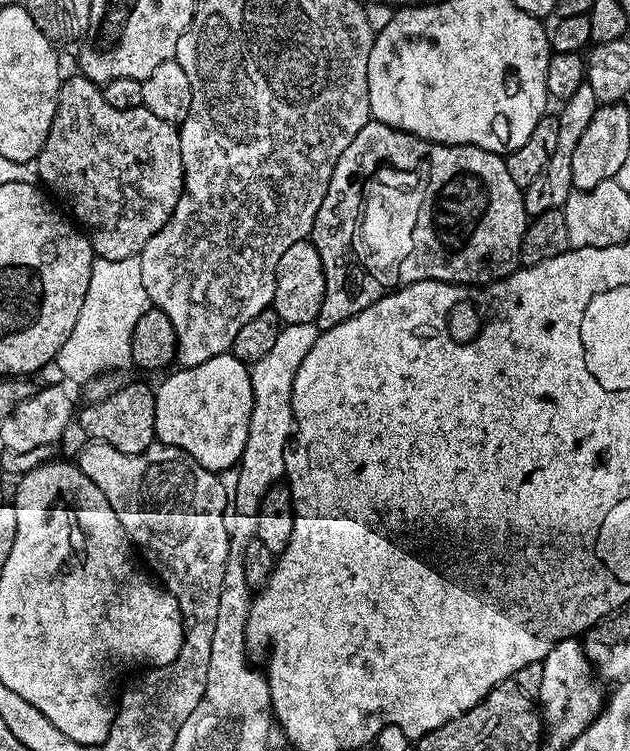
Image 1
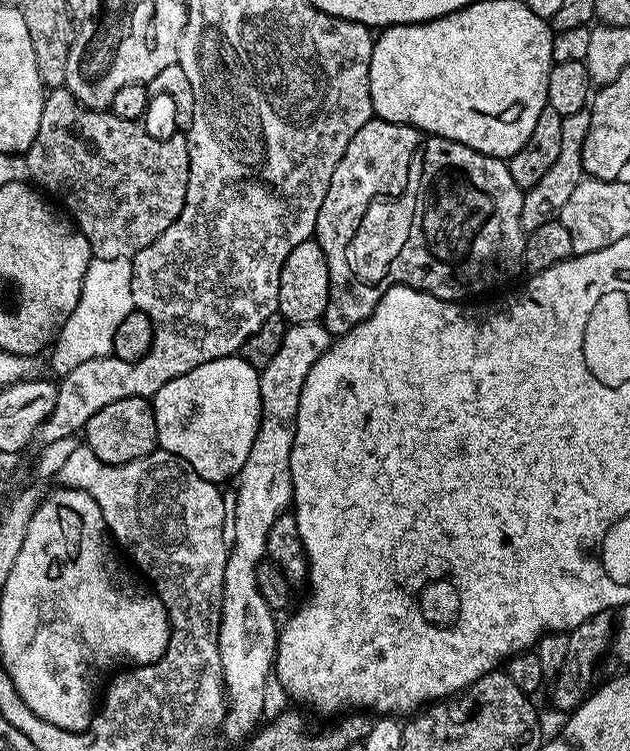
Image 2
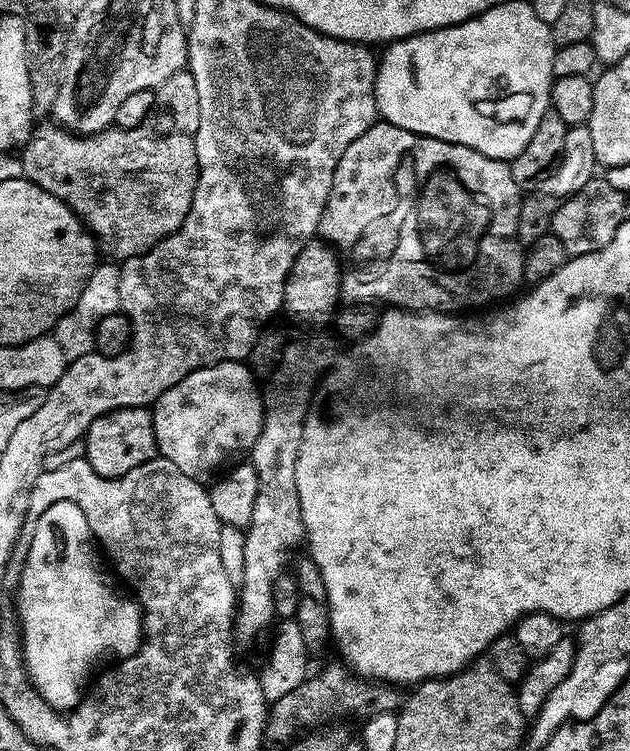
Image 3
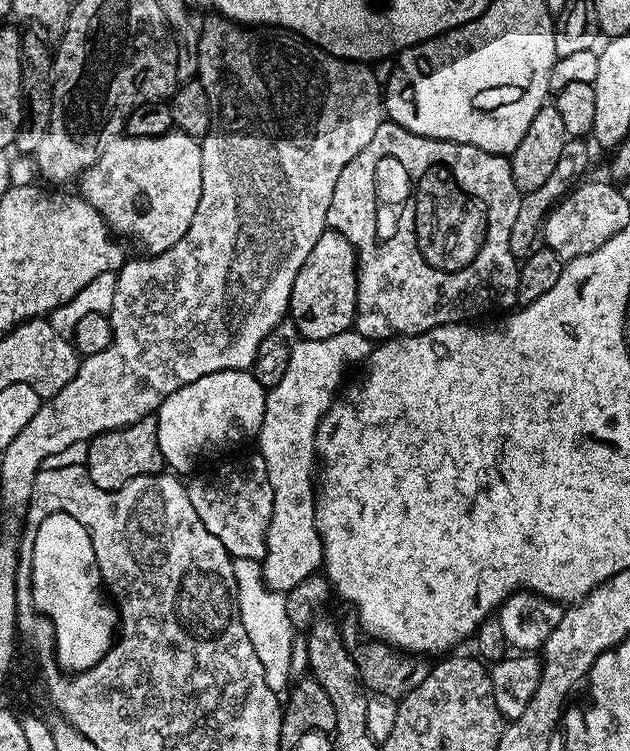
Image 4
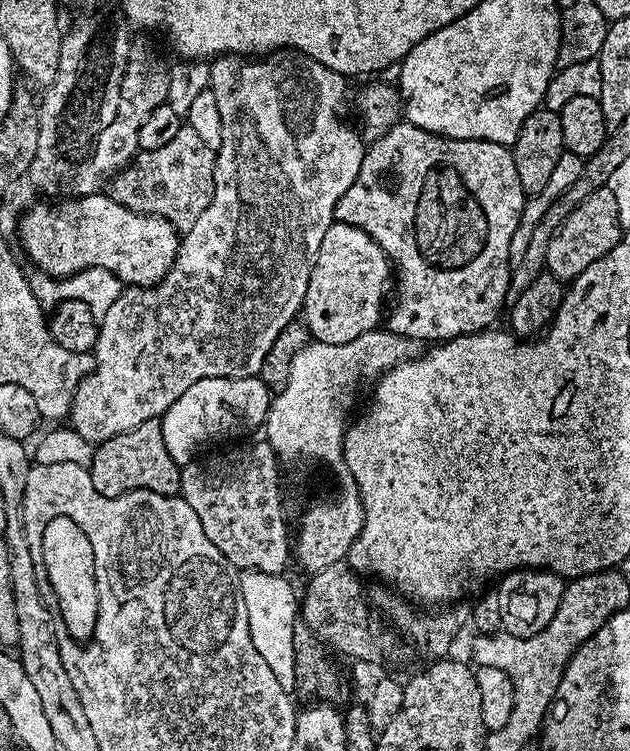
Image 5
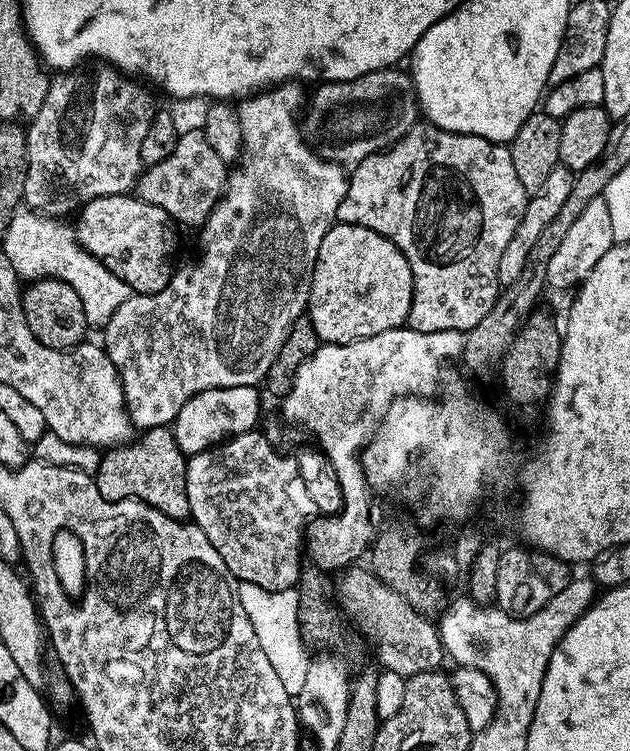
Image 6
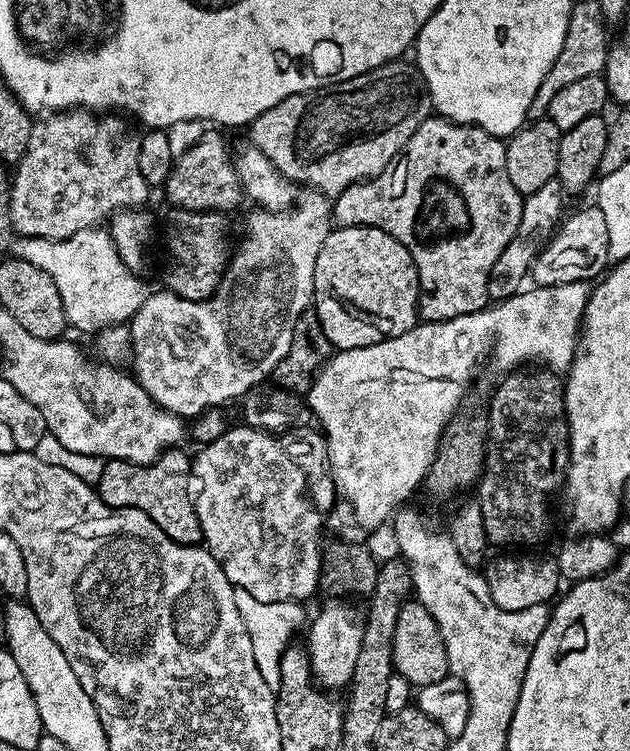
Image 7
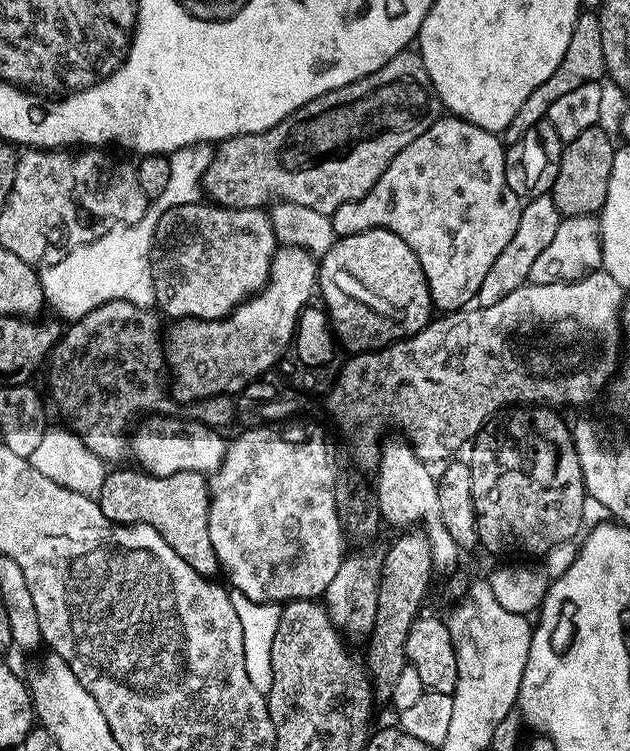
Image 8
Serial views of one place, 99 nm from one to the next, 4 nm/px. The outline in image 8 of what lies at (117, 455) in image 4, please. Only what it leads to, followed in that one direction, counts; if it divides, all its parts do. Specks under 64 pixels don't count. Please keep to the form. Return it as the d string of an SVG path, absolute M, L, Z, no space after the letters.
M124 466L109 471L98 497L102 514L106 514L106 518L114 524L145 524L158 530L182 562L194 566L198 574L215 577L220 572L220 563L210 542L205 473L179 472L169 476L151 476L143 470L135 471L127 472Z

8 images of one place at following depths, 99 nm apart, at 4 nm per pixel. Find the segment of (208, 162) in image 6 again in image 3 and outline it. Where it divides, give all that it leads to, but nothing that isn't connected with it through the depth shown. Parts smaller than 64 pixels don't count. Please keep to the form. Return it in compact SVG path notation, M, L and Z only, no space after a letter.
M55 122L37 123L32 135L22 146L18 159L23 179L42 186L54 198L58 198L84 223L96 239L96 247L109 261L123 262L143 256L158 242L162 242L174 230L184 225L186 214L192 205L196 183L200 177L196 141L193 137L175 130L165 136L147 132L147 127L110 127L92 136L78 136L67 132Z

